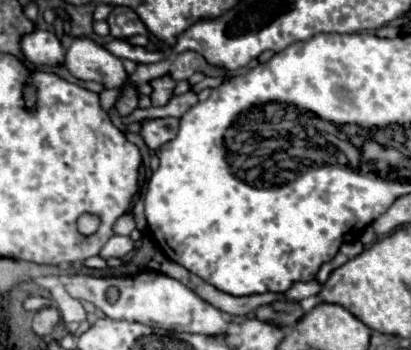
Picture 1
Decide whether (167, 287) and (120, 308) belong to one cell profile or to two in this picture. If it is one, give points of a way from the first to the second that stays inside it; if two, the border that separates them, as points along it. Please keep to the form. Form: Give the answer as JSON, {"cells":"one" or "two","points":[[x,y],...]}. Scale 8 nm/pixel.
{"cells":"one","points":[[140,297]]}

